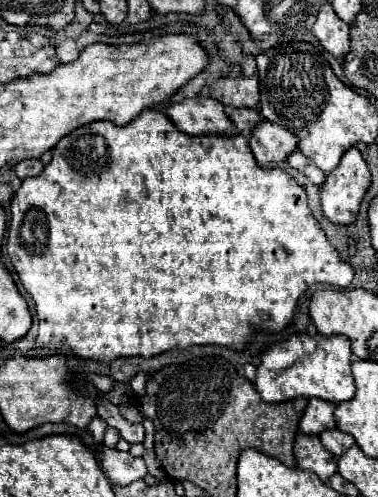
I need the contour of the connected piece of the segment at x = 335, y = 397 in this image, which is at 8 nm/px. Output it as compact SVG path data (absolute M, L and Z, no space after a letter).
M291 335L283 343L271 345L257 367L255 387L265 399L265 403L283 403L295 397L319 397L331 403L343 403L353 399L355 383L351 375L351 343L343 335L333 337L311 337L311 335Z

